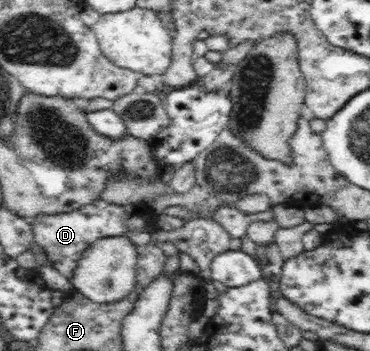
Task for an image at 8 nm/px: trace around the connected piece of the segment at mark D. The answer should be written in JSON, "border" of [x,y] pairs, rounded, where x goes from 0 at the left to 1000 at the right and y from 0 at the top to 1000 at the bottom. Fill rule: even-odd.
{"border":[[[265,564],[195,604],[108,613],[92,618],[84,630],[92,689],[116,707],[130,746],[178,792],[189,795],[222,735],[224,718],[243,707],[243,695],[254,695],[265,681],[330,672],[346,667],[346,661],[362,661],[362,655],[395,661],[405,650],[405,661],[411,661],[416,658],[408,655],[416,627],[424,627],[424,613],[392,575],[316,584]]]}

